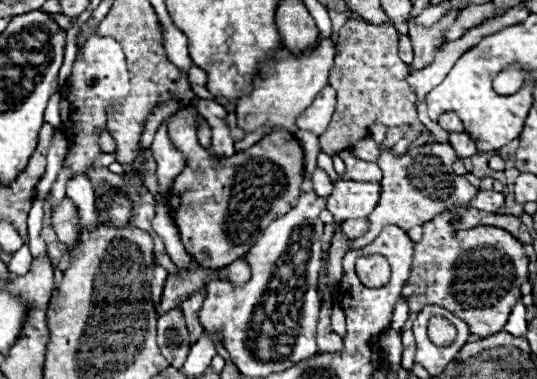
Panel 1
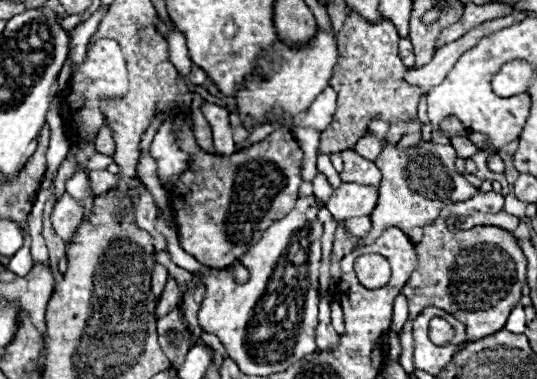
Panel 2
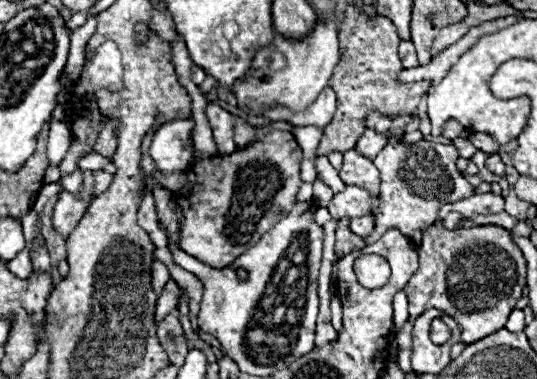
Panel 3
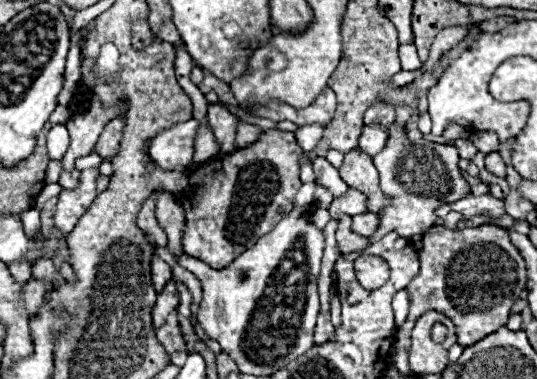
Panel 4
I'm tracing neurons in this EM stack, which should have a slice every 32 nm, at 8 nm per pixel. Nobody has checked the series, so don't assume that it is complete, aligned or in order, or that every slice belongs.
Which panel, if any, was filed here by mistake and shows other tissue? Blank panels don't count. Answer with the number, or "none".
none

